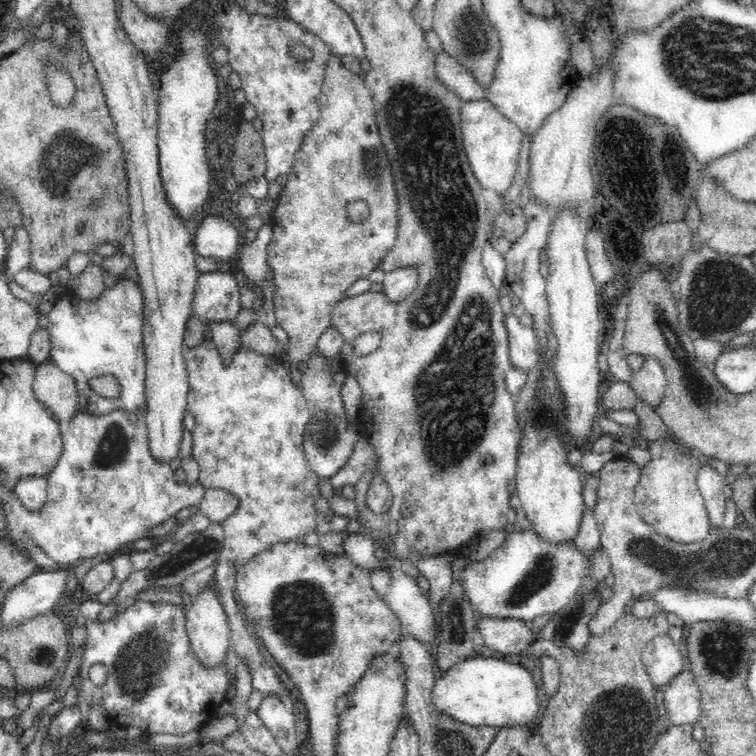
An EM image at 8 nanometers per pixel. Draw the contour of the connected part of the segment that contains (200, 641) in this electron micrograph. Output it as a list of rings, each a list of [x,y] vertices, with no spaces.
[[[204,586],[192,600],[194,602],[184,608],[191,648],[206,665],[225,664],[230,634],[221,596],[216,594],[216,588]]]

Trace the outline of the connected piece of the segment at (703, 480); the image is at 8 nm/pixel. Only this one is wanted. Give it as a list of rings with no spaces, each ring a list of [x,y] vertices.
[[[703,465],[697,474],[697,485],[706,502],[706,511],[710,519],[711,528],[723,526],[726,502],[722,492],[725,476],[721,476],[711,465]]]

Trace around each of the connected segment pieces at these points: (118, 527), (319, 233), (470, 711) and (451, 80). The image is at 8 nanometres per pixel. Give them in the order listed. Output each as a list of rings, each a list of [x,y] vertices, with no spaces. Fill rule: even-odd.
[[[113,409],[109,413],[97,414],[97,413],[85,413],[77,411],[74,416],[71,417],[69,422],[64,426],[62,433],[63,449],[59,456],[58,462],[54,465],[54,468],[47,474],[47,502],[42,506],[42,509],[31,512],[25,510],[21,504],[20,497],[14,492],[8,495],[6,504],[3,504],[4,515],[7,521],[7,526],[3,530],[4,534],[9,536],[9,539],[17,544],[22,549],[29,550],[26,548],[28,544],[35,543],[37,546],[46,554],[50,556],[52,560],[59,566],[70,565],[72,561],[81,561],[83,558],[92,558],[104,553],[109,553],[119,549],[126,543],[134,543],[135,541],[144,538],[145,532],[156,526],[157,524],[163,523],[167,518],[176,515],[184,508],[198,505],[204,498],[206,487],[200,480],[192,481],[189,486],[183,483],[178,483],[174,479],[174,470],[166,462],[159,461],[150,452],[149,445],[149,428],[146,424],[146,415],[138,416],[133,412],[128,412],[126,409]]]
[[[332,52],[327,54],[323,72],[321,115],[300,145],[286,184],[276,198],[271,221],[273,236],[267,253],[267,265],[274,272],[276,325],[288,333],[289,375],[298,385],[304,358],[316,348],[320,335],[330,326],[332,310],[346,298],[352,282],[368,277],[379,267],[398,240],[398,198],[394,196],[390,162],[382,146],[370,89]],[[352,200],[364,200],[369,207],[370,218],[362,224],[355,224],[347,216],[346,206]]]
[[[468,658],[451,665],[441,678],[435,678],[428,701],[436,714],[464,725],[497,729],[526,725],[537,730],[542,722],[537,721],[540,704],[536,686],[528,668],[498,658]]]
[[[444,50],[435,55],[435,71],[438,80],[463,102],[485,98],[486,88],[480,86],[467,68]]]

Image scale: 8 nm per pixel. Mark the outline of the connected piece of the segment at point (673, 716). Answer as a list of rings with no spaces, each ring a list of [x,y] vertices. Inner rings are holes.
[[[690,670],[682,671],[663,687],[664,707],[670,723],[691,734],[701,714],[701,694],[692,673]]]

